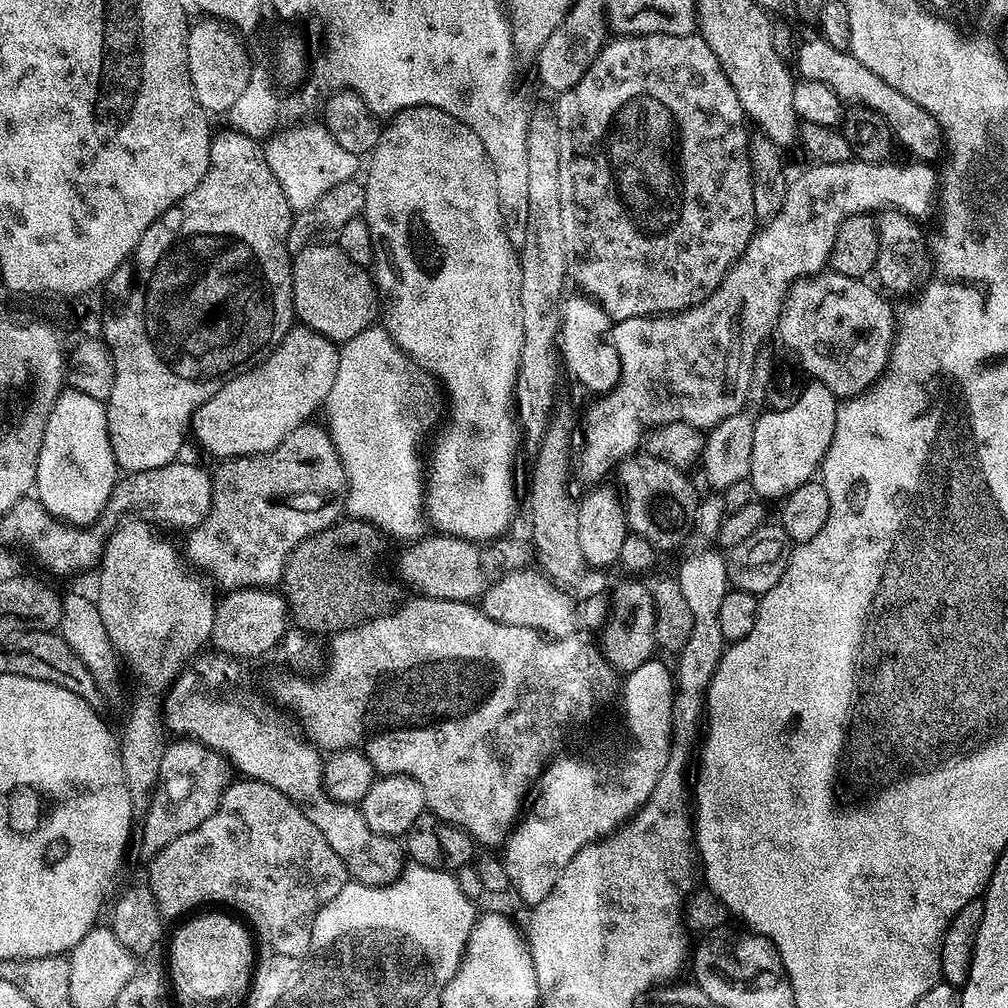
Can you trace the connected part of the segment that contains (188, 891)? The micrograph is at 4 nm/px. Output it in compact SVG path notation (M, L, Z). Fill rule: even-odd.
M247 778L233 779L224 791L218 810L210 814L202 826L174 838L174 842L167 844L157 856L151 857L147 864L146 886L154 894L161 916L183 917L196 910L191 908L199 904L237 908L232 910L248 915L247 923L254 929L259 943L261 940L269 944L276 956L307 956L312 948L312 927L318 910L350 882L342 858L334 854L330 842L326 842L318 826L302 814L297 804L290 802L282 790L274 790L274 786L266 786L266 782L261 780Z

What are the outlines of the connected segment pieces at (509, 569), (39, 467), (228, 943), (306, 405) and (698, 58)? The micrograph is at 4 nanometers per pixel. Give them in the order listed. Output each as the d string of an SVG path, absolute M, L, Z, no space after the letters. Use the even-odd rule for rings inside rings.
M443 534L425 535L411 545L409 552L400 556L400 576L413 588L413 593L429 600L479 601L506 574L522 572L533 567L537 559L531 539L508 540L497 538L477 547L473 541L459 540ZM425 539L425 540L424 540ZM480 548L480 549L476 549Z
M65 387L46 418L36 463L35 499L57 520L90 526L109 507L118 483L118 465L108 437L105 401Z
M227 911L205 912L208 912L205 916L193 915L188 918L193 920L185 919L185 924L173 934L172 941L168 944L166 968L170 973L171 987L173 984L182 995L193 996L196 1000L224 1000L227 996L234 995L239 988L247 989L253 979L254 936L243 923L240 925L235 920L235 915Z
M293 326L288 333L282 338L282 342L278 345L267 358L262 361L256 368L251 368L249 372L238 374L234 379L227 380L222 386L222 390L218 390L218 394L214 394L214 398L210 398L204 405L197 410L192 418L191 435L196 436L196 440L209 452L212 456L220 456L219 458L231 458L233 456L258 456L261 452L273 452L282 441L290 435L294 430L298 430L298 426L309 423L313 419L312 416L321 411L324 407L324 399L326 394L330 394L330 386L334 386L334 374L338 374L338 358L340 357L340 349L333 341L327 340L322 334L318 334L314 330L303 326Z
M655 32L649 36L620 36L612 39L609 39L600 49L594 58L594 62L586 70L586 74L582 74L580 81L569 92L559 93L557 100L560 101L554 104L554 111L558 118L558 198L562 198L562 235L566 241L568 274L571 283L576 283L580 287L577 289L588 299L596 301L597 306L606 313L609 321L615 322L626 318L638 318L639 316L663 316L669 312L684 312L687 308L693 308L695 304L703 302L710 294L714 294L714 290L718 290L725 274L729 272L736 259L746 250L746 246L758 231L758 221L754 214L754 186L752 185L752 171L748 157L749 125L746 123L742 106L738 102L738 94L734 94L734 86L730 86L730 78L726 78L726 74L722 74L722 66L718 66L718 58L714 54L714 50L710 50L710 46L706 46L706 42L699 34L667 36Z

